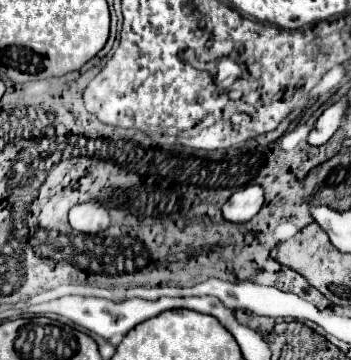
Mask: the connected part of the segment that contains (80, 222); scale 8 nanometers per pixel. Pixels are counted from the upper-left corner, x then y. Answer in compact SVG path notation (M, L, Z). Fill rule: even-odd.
M85 202L73 206L69 212L69 224L79 234L97 234L109 228L109 214L99 202Z

